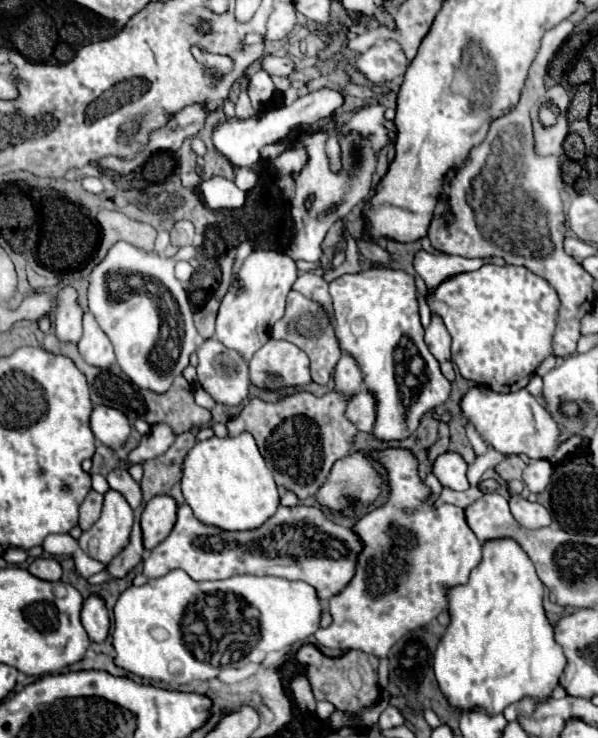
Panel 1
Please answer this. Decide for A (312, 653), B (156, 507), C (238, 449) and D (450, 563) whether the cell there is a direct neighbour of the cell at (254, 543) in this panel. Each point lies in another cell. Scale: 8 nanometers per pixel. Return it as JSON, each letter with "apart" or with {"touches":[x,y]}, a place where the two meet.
{"A":"apart","B":{"touches":[167,535]},"C":{"touches":[221,527]},"D":{"touches":[354,568]}}

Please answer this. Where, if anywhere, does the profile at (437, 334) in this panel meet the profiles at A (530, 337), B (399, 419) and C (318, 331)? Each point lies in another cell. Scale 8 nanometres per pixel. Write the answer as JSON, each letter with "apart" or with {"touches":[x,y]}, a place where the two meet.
{"A":{"touches":[448,333]},"B":{"touches":[428,348]},"C":"apart"}

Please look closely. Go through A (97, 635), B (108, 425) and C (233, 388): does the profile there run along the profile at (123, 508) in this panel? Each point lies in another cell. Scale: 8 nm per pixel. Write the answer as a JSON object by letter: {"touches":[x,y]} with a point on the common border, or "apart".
{"A":"apart","B":"apart","C":"apart"}

